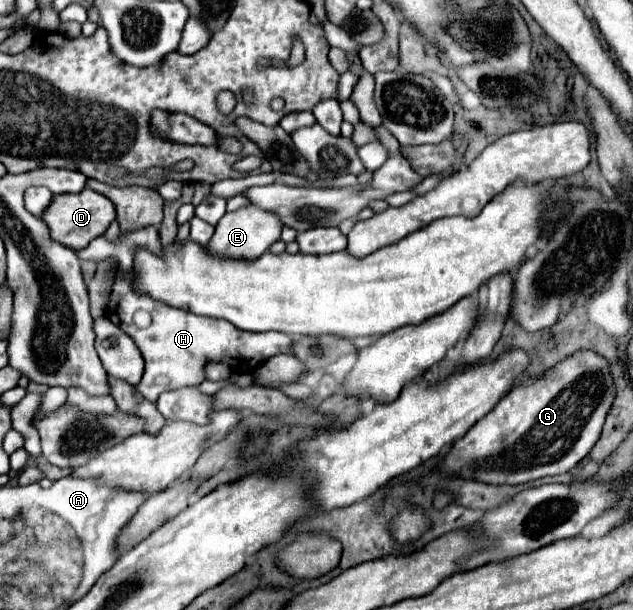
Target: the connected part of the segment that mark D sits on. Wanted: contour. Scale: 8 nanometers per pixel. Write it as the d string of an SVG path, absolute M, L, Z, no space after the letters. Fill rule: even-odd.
M83 189L81 193L75 193L75 195L55 195L45 215L41 215L41 219L45 219L45 223L49 225L53 239L57 239L59 243L75 251L85 249L89 241L103 235L107 227L115 221L115 217L117 217L115 205L105 195L91 191L91 189Z

